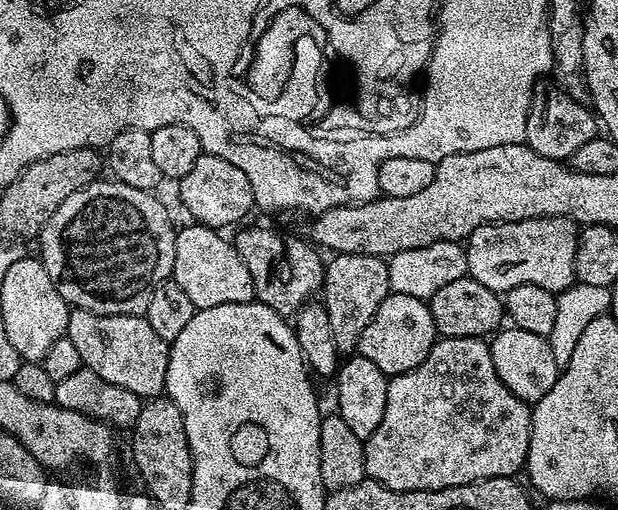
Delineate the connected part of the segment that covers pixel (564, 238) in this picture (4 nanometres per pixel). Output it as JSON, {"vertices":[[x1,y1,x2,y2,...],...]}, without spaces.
{"vertices":[[530,218,520,222,493,222,465,239,467,273,485,288,506,292,517,284,537,284,559,295,576,281,575,253,580,227,567,218]]}

